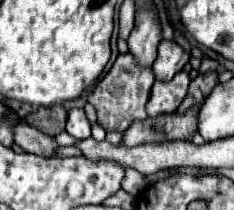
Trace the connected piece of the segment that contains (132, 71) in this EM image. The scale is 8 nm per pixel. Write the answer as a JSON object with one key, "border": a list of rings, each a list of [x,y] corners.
{"border":[[[131,53],[119,55],[117,61],[113,63],[111,71],[97,83],[97,87],[93,89],[93,93],[89,95],[89,103],[95,107],[97,111],[97,123],[107,131],[117,131],[123,133],[127,131],[127,127],[133,121],[145,121],[147,113],[145,113],[145,103],[149,101],[151,95],[151,87],[155,83],[153,71],[151,67],[141,69],[135,65],[135,59],[131,57]]]}

